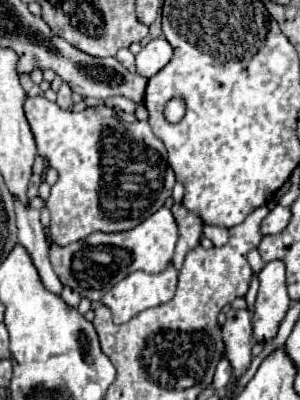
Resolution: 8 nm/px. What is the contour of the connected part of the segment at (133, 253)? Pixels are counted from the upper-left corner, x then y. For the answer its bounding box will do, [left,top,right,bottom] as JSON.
[49,208,179,302]

